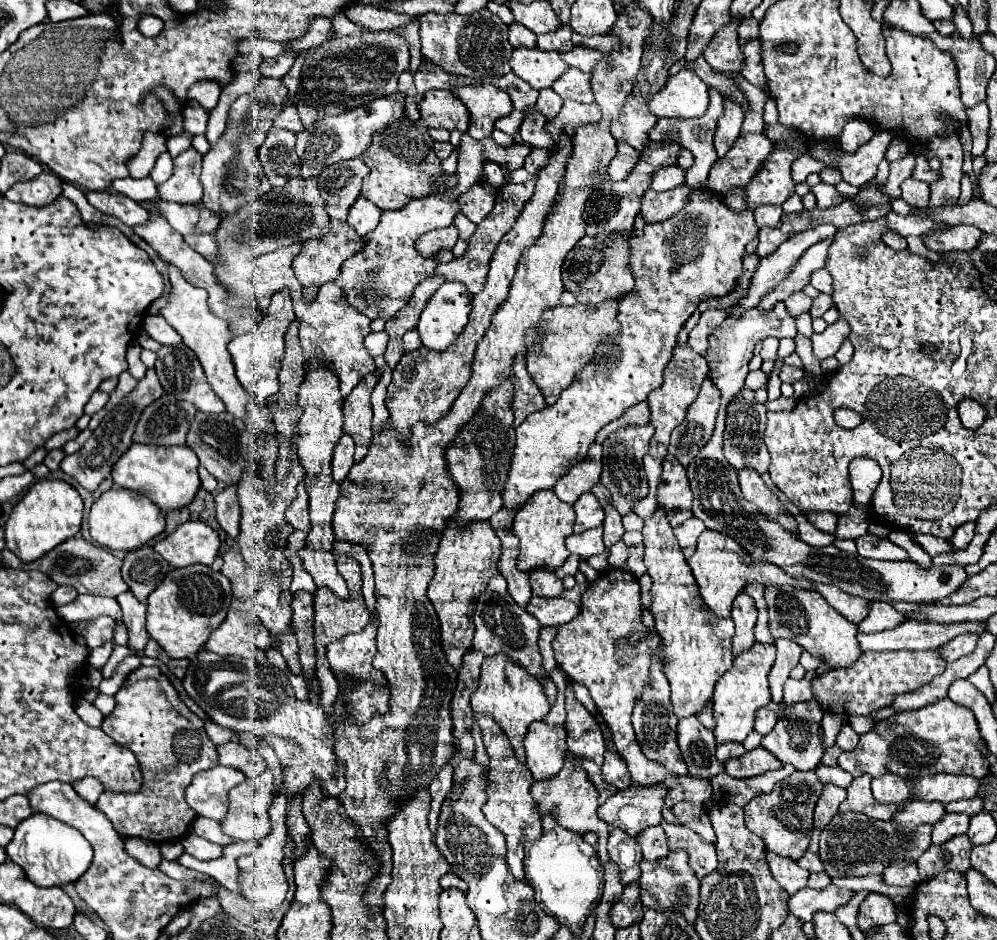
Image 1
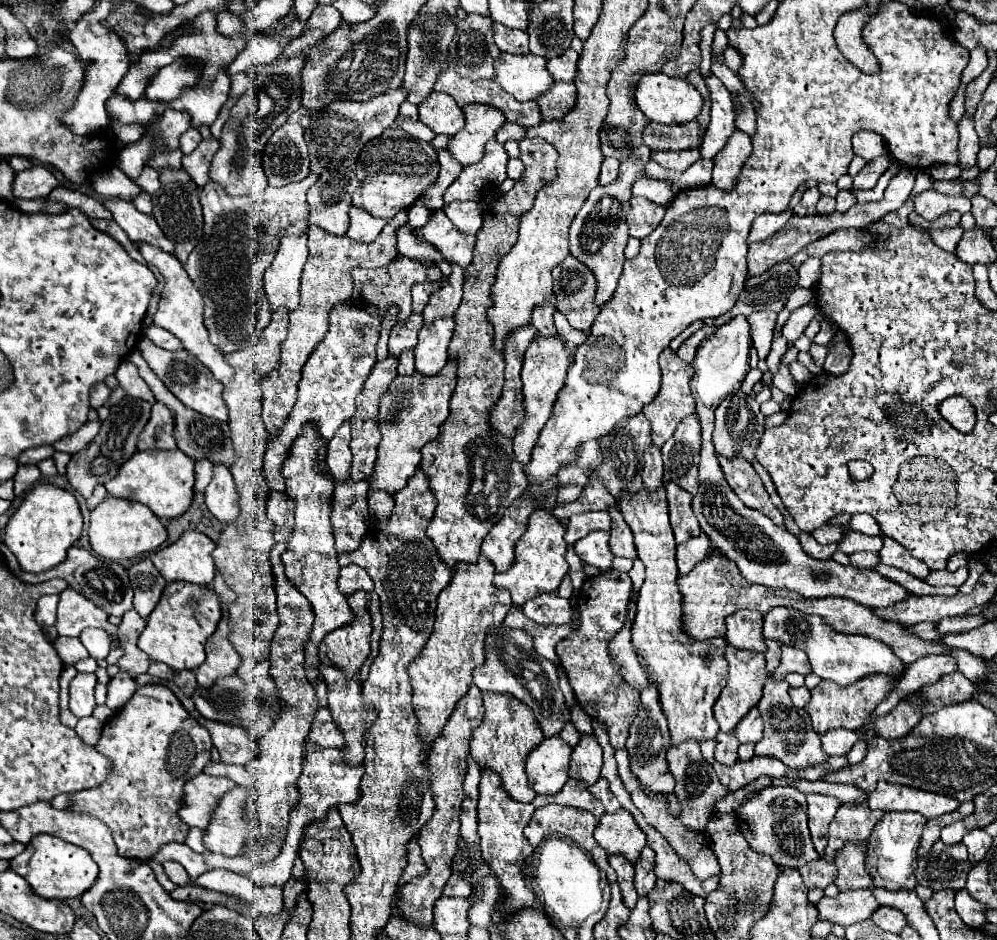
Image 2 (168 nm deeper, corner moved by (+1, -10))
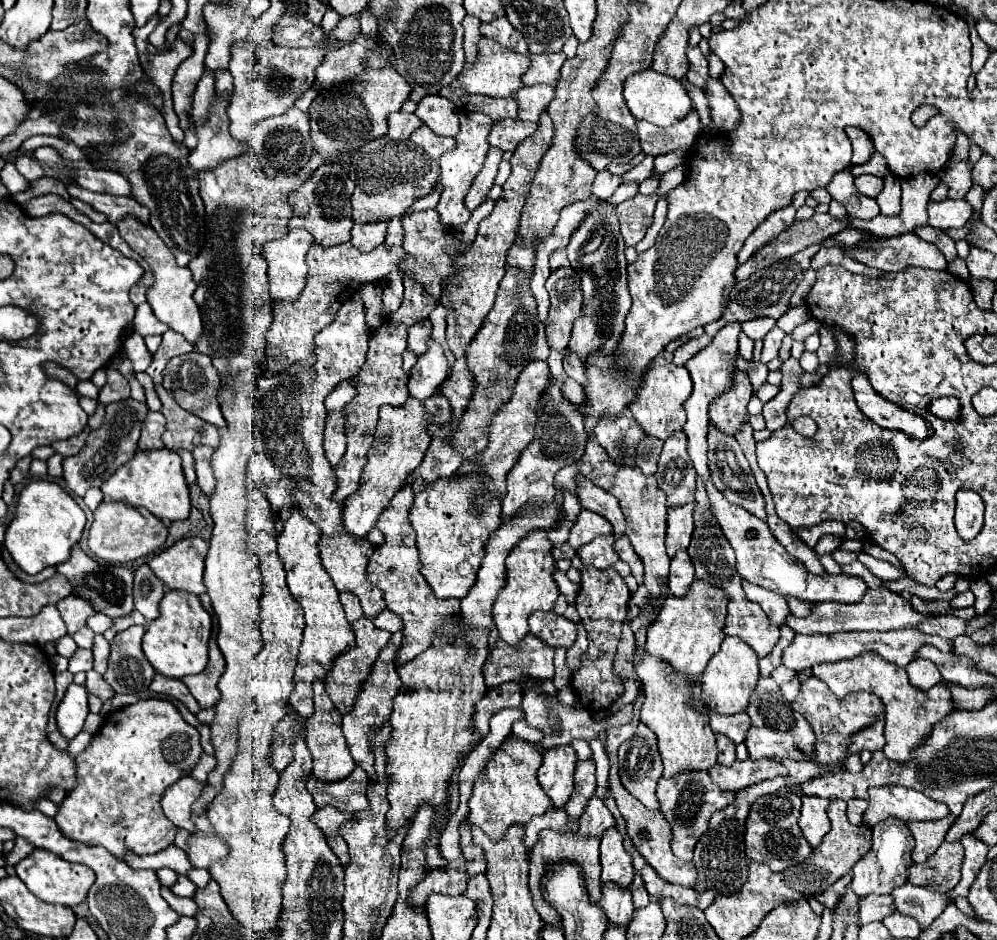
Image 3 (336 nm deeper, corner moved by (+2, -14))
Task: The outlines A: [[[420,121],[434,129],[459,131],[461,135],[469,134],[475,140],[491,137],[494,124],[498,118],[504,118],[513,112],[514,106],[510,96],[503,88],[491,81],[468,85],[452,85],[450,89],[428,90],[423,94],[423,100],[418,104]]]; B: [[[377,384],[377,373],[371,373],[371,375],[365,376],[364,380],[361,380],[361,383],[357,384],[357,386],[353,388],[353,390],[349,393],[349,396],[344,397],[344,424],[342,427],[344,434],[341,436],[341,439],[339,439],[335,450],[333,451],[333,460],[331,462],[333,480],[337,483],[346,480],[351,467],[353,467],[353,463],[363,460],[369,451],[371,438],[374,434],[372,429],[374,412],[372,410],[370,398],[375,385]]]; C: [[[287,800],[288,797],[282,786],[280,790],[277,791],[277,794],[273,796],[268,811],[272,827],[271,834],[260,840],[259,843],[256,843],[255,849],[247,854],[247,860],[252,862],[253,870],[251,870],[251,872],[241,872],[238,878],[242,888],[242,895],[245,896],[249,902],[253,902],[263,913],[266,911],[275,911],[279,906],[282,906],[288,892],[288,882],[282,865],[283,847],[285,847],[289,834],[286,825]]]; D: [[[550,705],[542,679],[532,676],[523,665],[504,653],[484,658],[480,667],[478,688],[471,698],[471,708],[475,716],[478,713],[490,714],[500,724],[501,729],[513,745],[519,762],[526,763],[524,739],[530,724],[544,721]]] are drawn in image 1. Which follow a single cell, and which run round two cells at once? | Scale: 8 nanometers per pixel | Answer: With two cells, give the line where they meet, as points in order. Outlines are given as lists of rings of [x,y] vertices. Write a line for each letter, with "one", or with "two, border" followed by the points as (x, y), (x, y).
A: two, border (450, 89), (467, 108), (469, 121), (466, 133)
B: two, border (344, 433), (353, 441), (353, 458), (356, 461)
C: one
D: one

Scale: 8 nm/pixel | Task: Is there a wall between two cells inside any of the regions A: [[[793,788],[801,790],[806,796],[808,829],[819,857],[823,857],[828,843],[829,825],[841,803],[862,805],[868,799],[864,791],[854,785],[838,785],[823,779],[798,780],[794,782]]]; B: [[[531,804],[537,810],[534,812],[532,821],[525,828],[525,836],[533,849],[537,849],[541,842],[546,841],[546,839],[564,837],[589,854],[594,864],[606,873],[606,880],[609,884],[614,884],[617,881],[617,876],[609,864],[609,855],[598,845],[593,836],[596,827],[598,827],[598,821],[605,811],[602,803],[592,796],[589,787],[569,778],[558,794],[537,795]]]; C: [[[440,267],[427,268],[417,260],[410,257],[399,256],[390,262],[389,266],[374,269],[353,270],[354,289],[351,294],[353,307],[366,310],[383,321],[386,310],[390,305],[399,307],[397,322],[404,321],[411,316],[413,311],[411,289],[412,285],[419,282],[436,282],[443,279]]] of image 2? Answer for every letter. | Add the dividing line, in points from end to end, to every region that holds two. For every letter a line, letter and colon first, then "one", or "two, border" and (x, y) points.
A: two, border (804, 794), (808, 792), (824, 793), (832, 795), (840, 803)
B: two, border (537, 809), (549, 803), (565, 805), (569, 808), (588, 812), (598, 820)
C: one

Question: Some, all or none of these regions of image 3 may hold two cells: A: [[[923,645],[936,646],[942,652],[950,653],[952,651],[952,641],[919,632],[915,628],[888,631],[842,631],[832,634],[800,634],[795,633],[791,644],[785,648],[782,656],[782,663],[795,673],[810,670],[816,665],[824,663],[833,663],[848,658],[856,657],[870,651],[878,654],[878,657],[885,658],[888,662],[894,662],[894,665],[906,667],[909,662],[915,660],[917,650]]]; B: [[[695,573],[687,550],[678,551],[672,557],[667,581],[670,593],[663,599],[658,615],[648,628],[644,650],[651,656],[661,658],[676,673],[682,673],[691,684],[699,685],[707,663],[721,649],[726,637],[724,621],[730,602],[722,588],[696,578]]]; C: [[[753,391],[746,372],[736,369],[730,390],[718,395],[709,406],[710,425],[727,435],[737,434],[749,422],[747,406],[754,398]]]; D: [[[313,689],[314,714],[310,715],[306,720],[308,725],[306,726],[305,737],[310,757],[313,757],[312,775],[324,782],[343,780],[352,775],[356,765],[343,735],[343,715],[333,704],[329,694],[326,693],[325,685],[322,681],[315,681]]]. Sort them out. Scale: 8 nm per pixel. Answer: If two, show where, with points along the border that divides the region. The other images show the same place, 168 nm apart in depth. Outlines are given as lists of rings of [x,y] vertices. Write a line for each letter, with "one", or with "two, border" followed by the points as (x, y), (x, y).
A: one
B: two, border (696, 578), (683, 596), (670, 593)
C: one
D: one

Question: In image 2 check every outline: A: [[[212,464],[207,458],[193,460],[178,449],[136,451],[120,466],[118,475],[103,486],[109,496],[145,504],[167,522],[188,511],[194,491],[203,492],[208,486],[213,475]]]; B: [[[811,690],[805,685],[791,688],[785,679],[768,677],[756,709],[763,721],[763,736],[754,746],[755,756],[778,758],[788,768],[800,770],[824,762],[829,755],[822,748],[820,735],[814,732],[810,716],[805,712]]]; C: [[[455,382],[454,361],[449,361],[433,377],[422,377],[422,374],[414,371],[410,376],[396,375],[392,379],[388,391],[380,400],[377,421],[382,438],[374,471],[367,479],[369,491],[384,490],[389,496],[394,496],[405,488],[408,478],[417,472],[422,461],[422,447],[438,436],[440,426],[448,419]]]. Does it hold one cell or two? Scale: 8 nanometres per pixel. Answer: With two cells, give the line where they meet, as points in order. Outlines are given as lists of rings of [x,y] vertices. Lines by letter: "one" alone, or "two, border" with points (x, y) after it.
A: two, border (194, 460), (194, 475), (195, 490)
B: two, border (790, 687), (788, 689), (790, 700), (797, 707), (804, 709)
C: one

